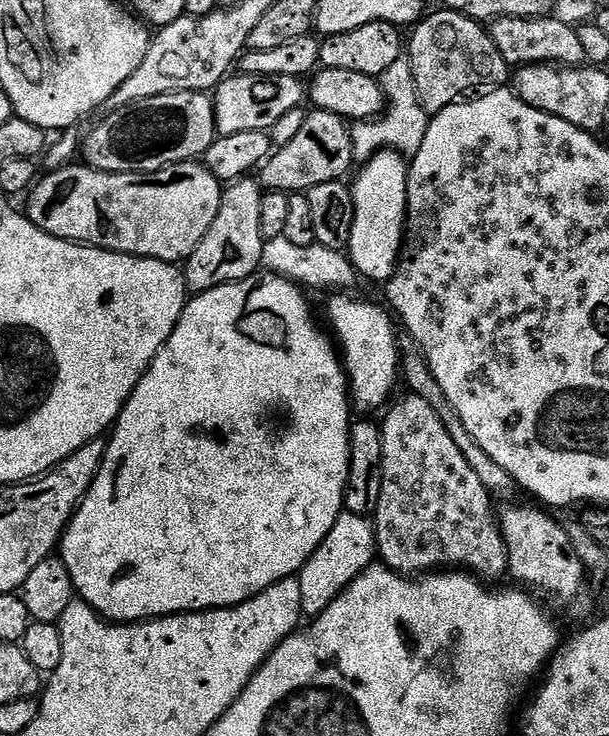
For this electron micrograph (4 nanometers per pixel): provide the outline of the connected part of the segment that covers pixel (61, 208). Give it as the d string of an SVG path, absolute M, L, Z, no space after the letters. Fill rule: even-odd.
M187 160L166 166L157 172L100 172L80 162L62 168L53 168L41 175L27 193L26 215L38 230L54 238L70 240L73 244L86 244L104 248L108 252L121 252L131 256L145 256L167 264L187 261L190 254L206 238L220 205L222 182L210 174L203 163Z

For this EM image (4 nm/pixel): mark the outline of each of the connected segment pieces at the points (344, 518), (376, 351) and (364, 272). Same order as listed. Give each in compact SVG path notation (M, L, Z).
M347 510L341 512L330 534L322 538L322 546L318 546L314 554L310 554L306 566L302 566L298 574L302 586L304 616L308 618L320 616L322 610L326 610L326 606L330 606L330 602L334 602L334 598L338 598L338 594L346 590L346 586L350 586L354 578L358 578L358 574L365 572L377 556L376 529L373 521L367 516L359 516Z
M352 294L329 295L332 297L328 300L327 327L338 345L344 370L348 374L350 400L355 411L372 414L375 408L383 409L393 399L392 391L396 384L398 388L402 376L398 328L393 313L383 303L371 304L368 300L355 300L350 295Z
M382 151L363 161L360 173L355 173L356 181L351 181L352 201L354 202L354 222L346 255L361 277L368 280L391 280L400 262L400 250L404 247L404 226L408 222L408 165L409 161L399 152Z

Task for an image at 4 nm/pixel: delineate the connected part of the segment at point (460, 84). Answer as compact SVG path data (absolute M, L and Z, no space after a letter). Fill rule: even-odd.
M439 10L425 15L419 24L411 29L412 37L406 40L406 59L410 62L414 74L414 86L418 90L418 98L422 110L435 114L455 104L464 104L467 100L477 100L490 94L496 88L503 88L510 80L510 65L506 58L494 46L491 31L481 21L463 16L461 12Z

